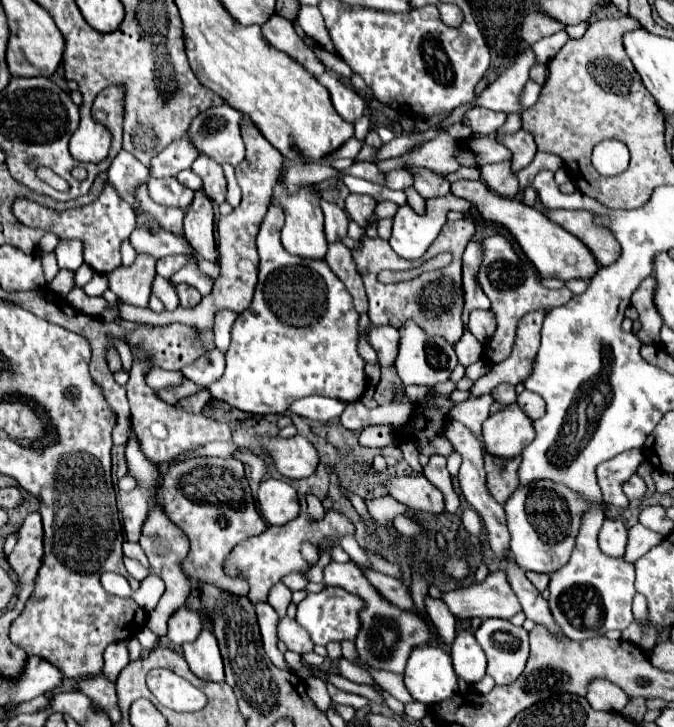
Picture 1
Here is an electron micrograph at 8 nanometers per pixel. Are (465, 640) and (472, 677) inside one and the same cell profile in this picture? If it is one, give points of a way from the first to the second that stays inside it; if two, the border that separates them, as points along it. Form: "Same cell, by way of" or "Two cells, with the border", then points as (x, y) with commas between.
Same cell, by way of (461, 648)

